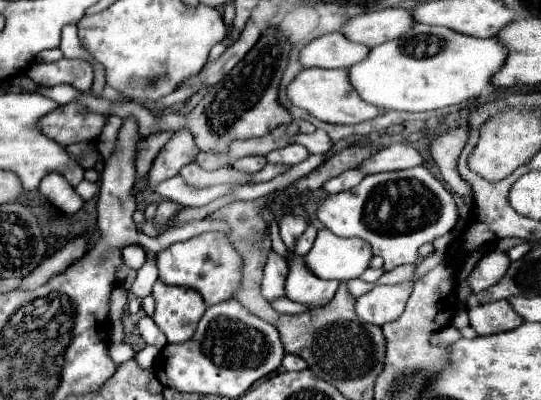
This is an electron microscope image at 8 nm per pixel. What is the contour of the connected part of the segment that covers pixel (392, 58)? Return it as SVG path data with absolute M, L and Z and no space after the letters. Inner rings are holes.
M415 23L405 35L373 47L367 59L351 65L349 81L353 89L359 93L359 97L375 107L397 109L397 111L431 111L477 97L485 87L491 85L489 79L503 65L505 57L507 57L507 47L503 47L495 37L471 39L469 35L459 35L447 27Z

